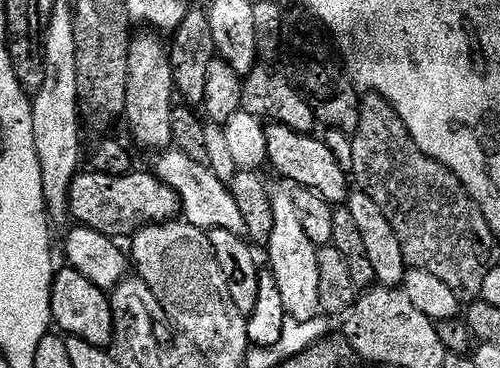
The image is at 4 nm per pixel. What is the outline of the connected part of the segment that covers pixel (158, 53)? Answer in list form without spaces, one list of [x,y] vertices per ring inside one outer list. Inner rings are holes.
[[[141,32],[129,44],[129,67],[127,68],[127,104],[124,121],[129,121],[129,130],[141,146],[164,152],[173,146],[171,116],[175,109],[173,69],[169,59],[168,45],[156,33]]]

